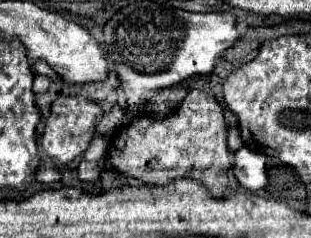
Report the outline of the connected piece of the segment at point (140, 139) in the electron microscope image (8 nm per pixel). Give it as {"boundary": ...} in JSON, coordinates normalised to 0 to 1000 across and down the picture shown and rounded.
{"boundary":[[[617,374],[585,416],[579,450],[527,492],[502,483],[444,483],[418,525],[392,534],[392,567],[367,592],[367,609],[347,634],[347,676],[360,685],[367,718],[437,744],[469,761],[476,777],[540,777],[553,752],[592,752],[611,744],[637,769],[650,769],[688,828],[720,828],[733,786],[733,727],[746,710],[740,676],[740,626],[733,626],[733,517],[720,500],[714,450],[675,408],[662,382]]]}

